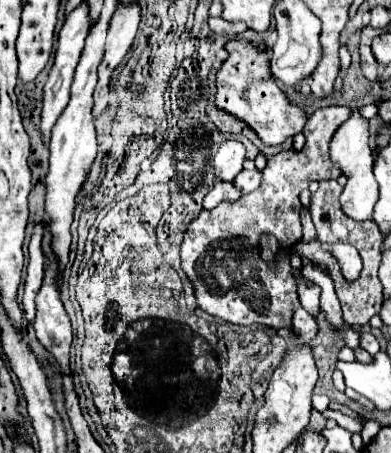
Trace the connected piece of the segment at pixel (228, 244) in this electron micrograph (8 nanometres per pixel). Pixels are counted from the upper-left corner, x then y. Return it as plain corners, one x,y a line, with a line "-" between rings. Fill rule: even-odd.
348,106
318,108
304,126
306,144
302,150
282,150
268,158
268,166
262,170
260,188
244,194
236,202
222,202
218,208
202,210
188,226
180,248
180,262
194,284
198,306
204,312
240,326
264,324
276,330
292,326
292,314
300,306
296,284
268,284
268,270
264,272
266,284
246,284
246,278
252,280
254,274
258,280
258,266
268,266
258,252
262,234
272,234
282,248
292,248
302,238
300,192
306,190
312,180
320,182
340,176
338,168
330,162
328,142
348,116

